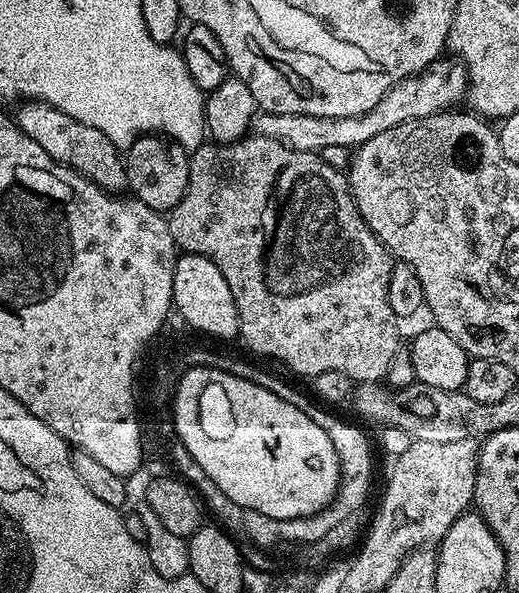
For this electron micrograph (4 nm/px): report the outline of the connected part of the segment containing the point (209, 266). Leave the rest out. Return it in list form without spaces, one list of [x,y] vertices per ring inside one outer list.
[[[178,255],[173,271],[173,308],[197,332],[229,340],[241,331],[235,298],[231,298],[227,278],[219,274],[219,266],[215,266],[215,262],[202,256]]]

